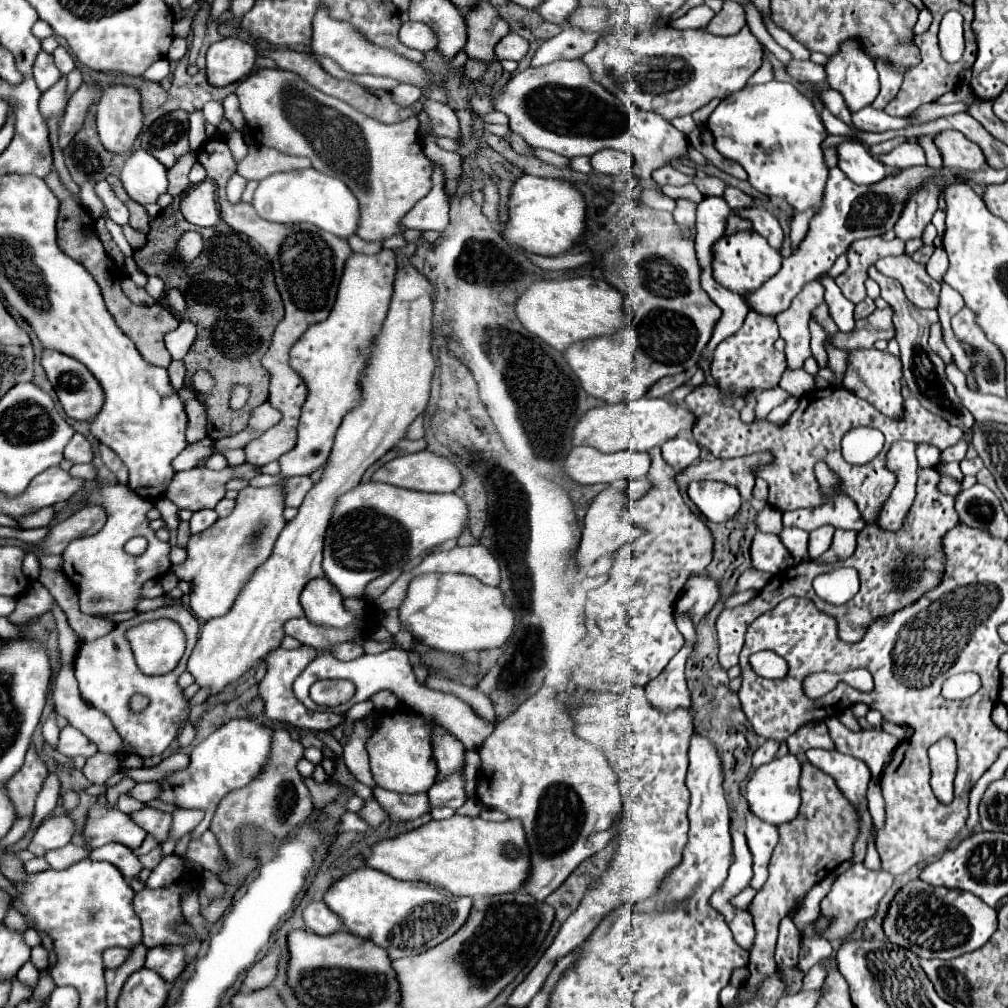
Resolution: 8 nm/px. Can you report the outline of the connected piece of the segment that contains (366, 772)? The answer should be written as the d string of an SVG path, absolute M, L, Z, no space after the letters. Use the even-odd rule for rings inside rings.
M356 721L352 737L344 745L344 763L346 763L348 771L360 783L364 783L368 787L376 787L376 781L374 781L374 777L370 773L370 765L368 765L368 753L364 747L366 741L368 741L366 725L364 725L364 721Z

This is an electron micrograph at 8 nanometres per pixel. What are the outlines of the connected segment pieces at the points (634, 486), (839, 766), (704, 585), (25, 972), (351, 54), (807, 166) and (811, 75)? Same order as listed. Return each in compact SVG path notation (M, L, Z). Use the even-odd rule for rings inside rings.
M646 479L630 481L630 487L628 487L628 499L630 499L630 501L636 501L636 499L640 499L646 491L648 491L648 481L646 481Z
M812 749L808 753L804 753L806 759L814 765L814 767L820 767L824 773L828 773L830 777L836 779L836 785L838 789L842 791L842 795L850 801L850 805L858 811L858 819L860 819L860 825L858 825L858 837L854 841L854 847L852 847L852 857L848 861L844 861L842 865L838 865L838 871L834 873L836 877L844 871L848 871L854 863L860 863L864 859L864 853L866 853L866 833L870 831L870 813L868 813L868 807L866 807L866 789L868 789L868 783L870 783L870 769L866 767L866 763L862 763L860 759L854 759L850 755L842 755L838 751L824 751L824 749Z
M708 573L690 575L682 587L676 611L678 613L688 611L692 615L692 621L696 623L710 611L710 607L718 601L718 597L720 597L720 585L716 583L714 577L710 577Z
M26 961L26 963L20 967L20 971L18 971L16 977L18 977L20 981L28 983L30 987L36 987L36 983L38 983L38 969L32 965L32 961Z
M320 9L314 17L314 41L312 41L312 51L322 57L330 57L336 61L346 73L350 75L360 75L360 73L372 73L372 75L386 75L392 79L398 79L402 83L412 83L424 87L428 83L428 75L422 69L420 63L412 63L388 49L376 47L374 43L368 43L360 33L356 33L354 27L350 27L344 21L336 21L328 17L326 9Z
M770 81L766 85L744 87L742 91L730 95L716 107L716 111L708 119L708 129L714 135L716 149L724 157L738 161L746 169L748 181L754 189L758 189L768 197L784 199L786 203L794 205L798 212L820 205L824 183L828 179L828 167L824 165L824 157L820 149L820 143L826 137L826 129L814 107L812 97L804 95L794 83Z
M790 61L784 69L786 69L788 77L794 83L804 83L804 81L822 83L824 81L824 69L822 69L822 65L816 65L812 61Z

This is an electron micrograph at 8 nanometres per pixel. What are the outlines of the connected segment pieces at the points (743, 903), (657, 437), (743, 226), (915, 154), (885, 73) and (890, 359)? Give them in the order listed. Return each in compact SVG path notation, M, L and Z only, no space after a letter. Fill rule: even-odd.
M748 887L746 891L742 891L740 895L736 895L734 899L732 899L732 905L736 905L736 907L740 907L740 909L746 909L750 903L752 903L752 899L754 899L754 895L756 895L758 891L756 889L752 889L752 887Z
M636 399L616 405L602 405L586 411L572 431L572 445L590 445L602 453L616 453L622 449L634 449L636 453L648 453L648 449L674 439L678 431L692 427L692 415L684 407L672 407L666 399Z
M730 213L728 219L726 219L724 237L730 237L730 235L734 235L734 233L738 233L738 231L754 231L754 227L752 227L752 223L750 223L748 219L742 219L740 215Z
M914 141L910 143L902 143L898 145L894 151L884 153L884 155L874 155L886 169L894 169L894 167L908 167L908 165L916 165L916 163L924 163L924 151L920 149L920 145L916 145Z
M876 63L876 69L880 73L880 93L876 97L876 101L872 103L874 109L884 109L894 97L896 97L896 91L900 89L900 83L902 83L902 75L896 75L894 71L888 69L886 63Z
M876 347L872 349L854 349L848 353L846 361L846 373L844 373L844 389L852 391L856 397L868 401L878 411L890 417L902 415L902 363L898 357L890 355L888 351L880 351Z

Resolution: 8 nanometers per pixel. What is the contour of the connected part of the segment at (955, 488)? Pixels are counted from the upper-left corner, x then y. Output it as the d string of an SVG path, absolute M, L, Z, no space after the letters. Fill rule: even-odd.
M940 473L940 485L938 485L940 493L948 493L948 495L956 495L960 491L960 483L954 483L954 479L950 475L942 475Z

